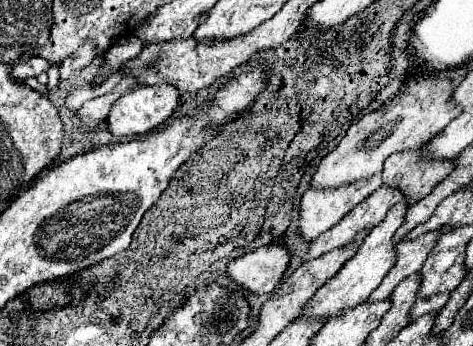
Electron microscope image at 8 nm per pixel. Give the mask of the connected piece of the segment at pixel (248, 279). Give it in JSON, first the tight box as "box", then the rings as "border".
{"box":[227,245,289,295],"border":[[[283,245],[259,247],[227,265],[227,277],[255,295],[275,289],[289,263],[289,251]]]}

